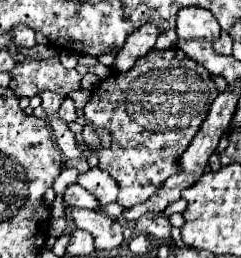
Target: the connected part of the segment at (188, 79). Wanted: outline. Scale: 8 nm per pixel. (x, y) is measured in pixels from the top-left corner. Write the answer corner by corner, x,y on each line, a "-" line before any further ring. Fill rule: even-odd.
178,48
150,50
146,56
142,56
142,60
138,60
138,64
134,64
134,68
130,68
130,72
112,74
110,80
104,78
92,90
92,96
84,106
84,116
92,124
84,126
82,134
86,144
98,150
100,168
106,170
118,182
118,204
130,208
134,204
146,202
150,196
156,194
156,190
168,176
180,172
180,156
190,146
190,140
194,140
194,136
198,134
198,128
202,126
202,120
210,110
210,104
214,102
214,96
218,96
218,90
210,72
206,72
206,68
190,60
-
96,128
110,130
112,144
108,148
100,144

